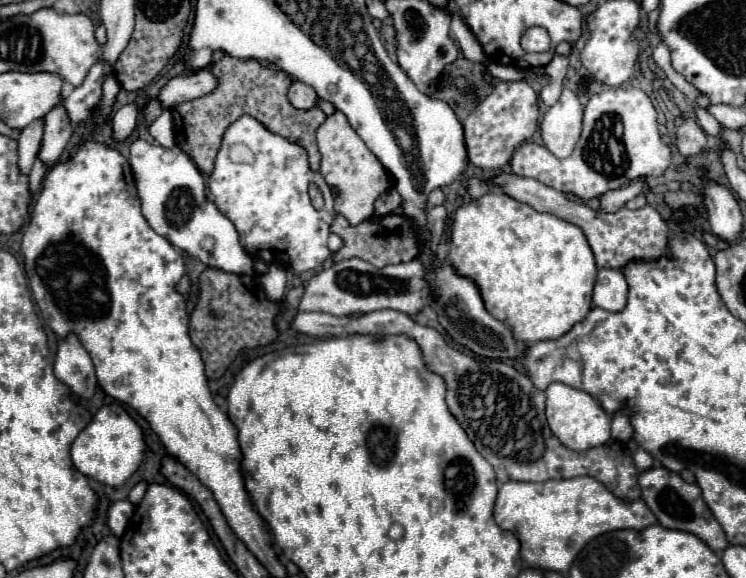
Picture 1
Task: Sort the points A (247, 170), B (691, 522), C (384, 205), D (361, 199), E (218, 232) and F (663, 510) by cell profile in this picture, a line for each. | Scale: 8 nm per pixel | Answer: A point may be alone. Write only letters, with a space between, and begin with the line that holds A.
A
B F
C
D
E

